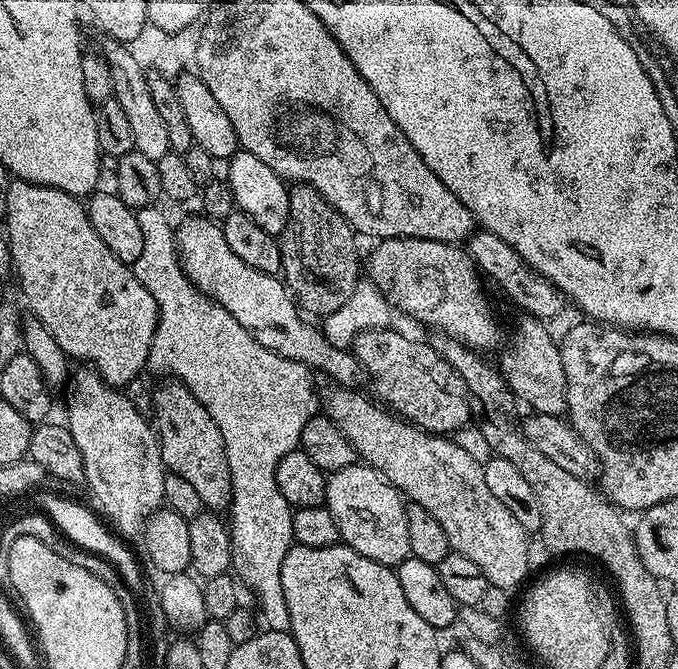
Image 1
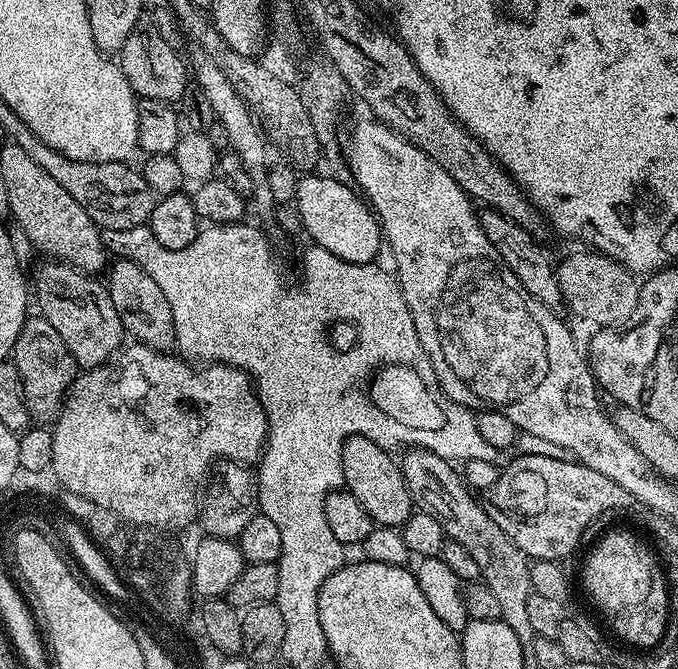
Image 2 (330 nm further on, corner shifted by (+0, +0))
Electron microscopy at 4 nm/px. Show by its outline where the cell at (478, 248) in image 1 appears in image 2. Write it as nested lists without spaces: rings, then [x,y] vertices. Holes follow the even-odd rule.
[[[595,250],[576,252],[555,265],[556,281],[560,287],[563,307],[568,307],[580,320],[589,320],[600,328],[625,324],[638,306],[641,281],[624,265]]]

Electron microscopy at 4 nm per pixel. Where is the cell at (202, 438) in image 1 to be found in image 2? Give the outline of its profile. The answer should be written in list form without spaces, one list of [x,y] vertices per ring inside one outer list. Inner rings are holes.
[[[119,258],[111,261],[107,276],[110,302],[114,302],[118,318],[122,318],[125,333],[133,341],[156,348],[159,352],[168,352],[176,342],[174,314],[170,314],[170,302],[166,302],[166,294],[162,294],[158,282],[154,282],[154,278],[150,278],[150,274],[146,274],[146,270],[142,270],[133,260]]]

